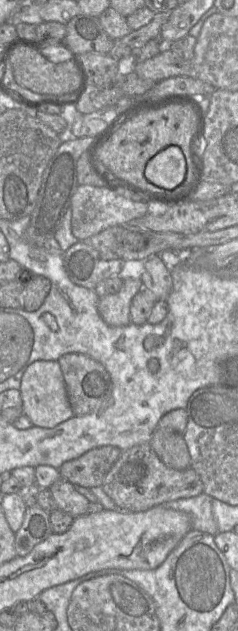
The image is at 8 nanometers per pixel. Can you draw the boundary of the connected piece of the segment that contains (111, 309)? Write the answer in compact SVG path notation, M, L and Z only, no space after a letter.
M126 279L120 291L99 298L98 312L110 326L126 326L131 323L130 306L134 296L143 288L139 279Z

